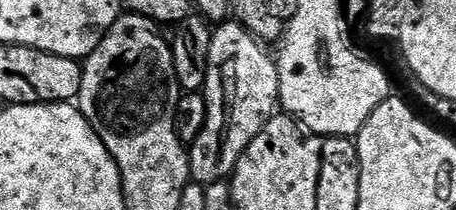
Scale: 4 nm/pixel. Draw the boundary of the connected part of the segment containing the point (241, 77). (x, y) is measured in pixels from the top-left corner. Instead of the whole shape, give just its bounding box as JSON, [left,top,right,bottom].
[189,19,280,187]

